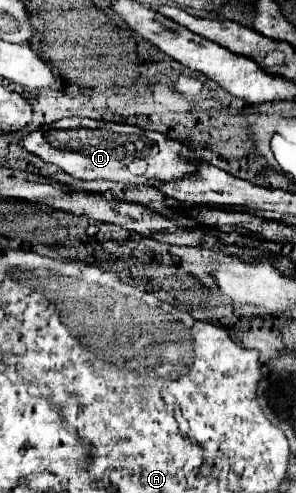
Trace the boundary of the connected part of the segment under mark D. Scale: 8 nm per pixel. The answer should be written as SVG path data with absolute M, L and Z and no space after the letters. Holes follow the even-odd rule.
M66 117L38 127L36 131L22 133L18 137L18 145L38 155L46 163L58 165L62 171L76 179L110 179L124 185L144 185L152 177L160 181L170 181L194 171L192 151L176 139L168 139L162 133L144 131L134 125L106 123L86 117ZM136 159L146 161L146 171L142 175L134 175L128 169L130 163Z

